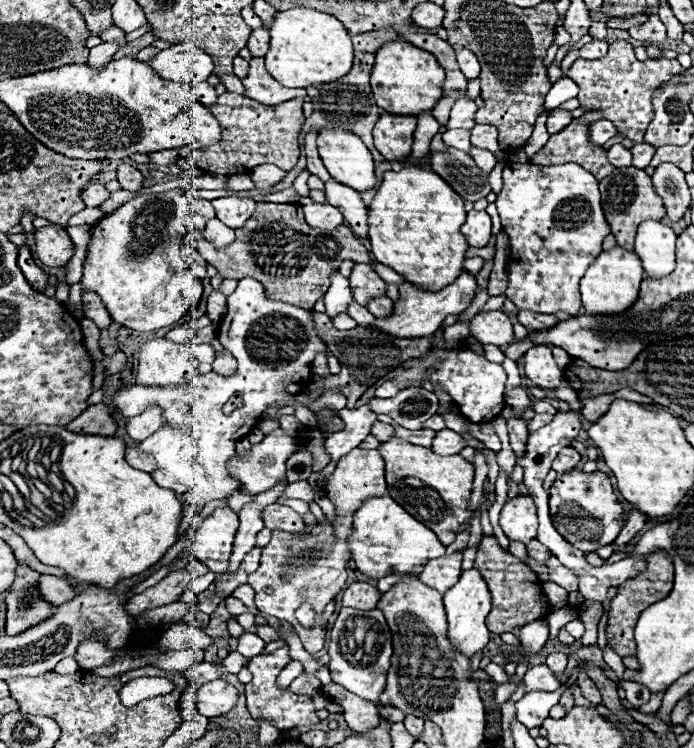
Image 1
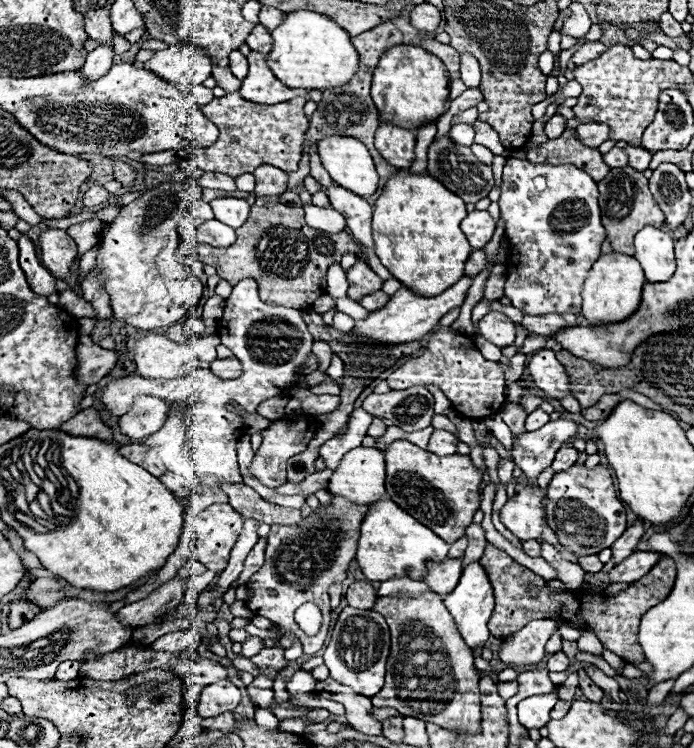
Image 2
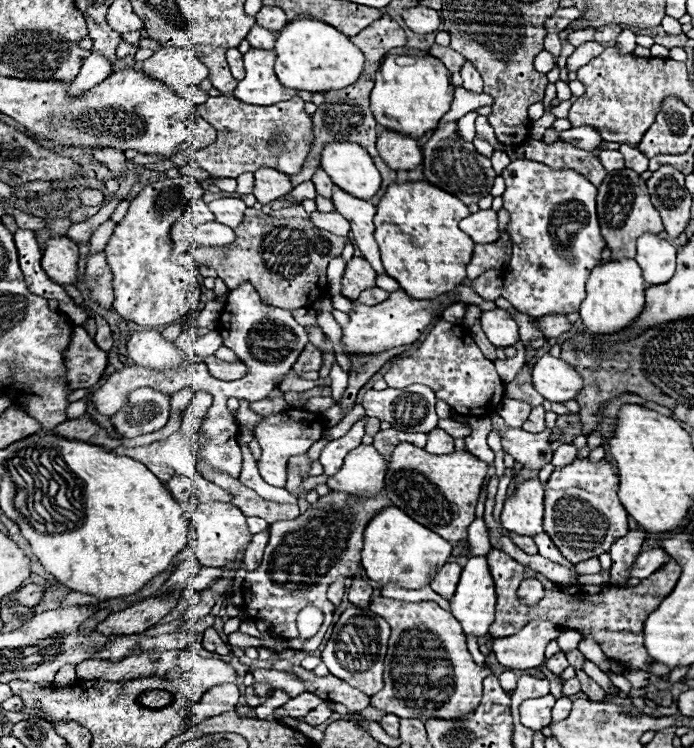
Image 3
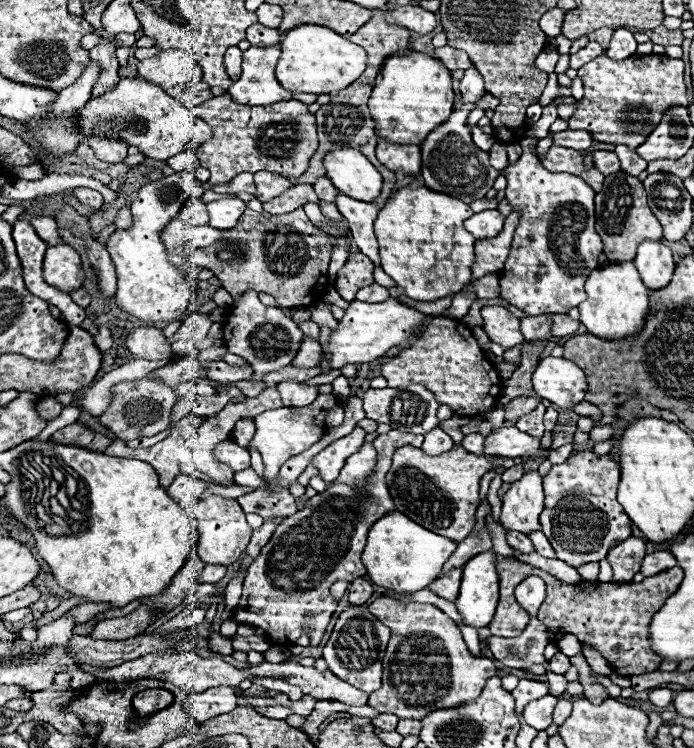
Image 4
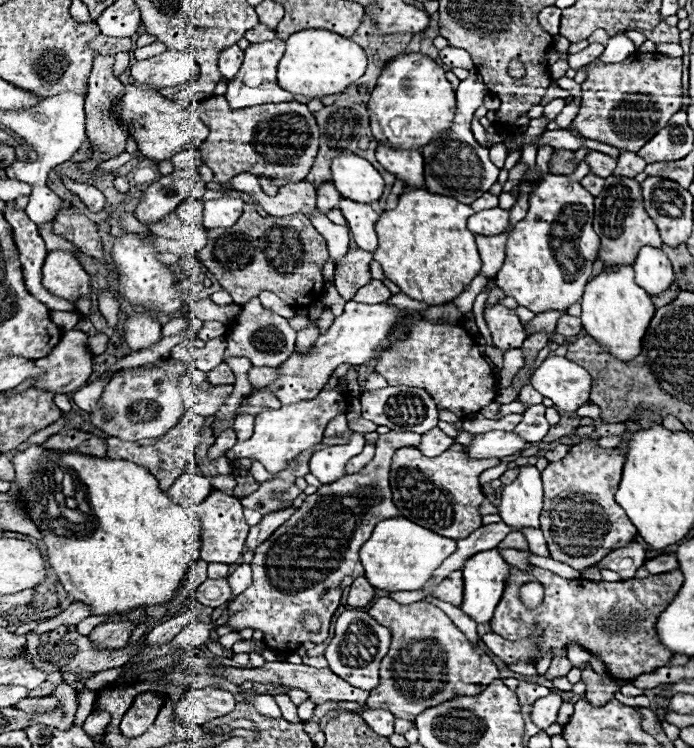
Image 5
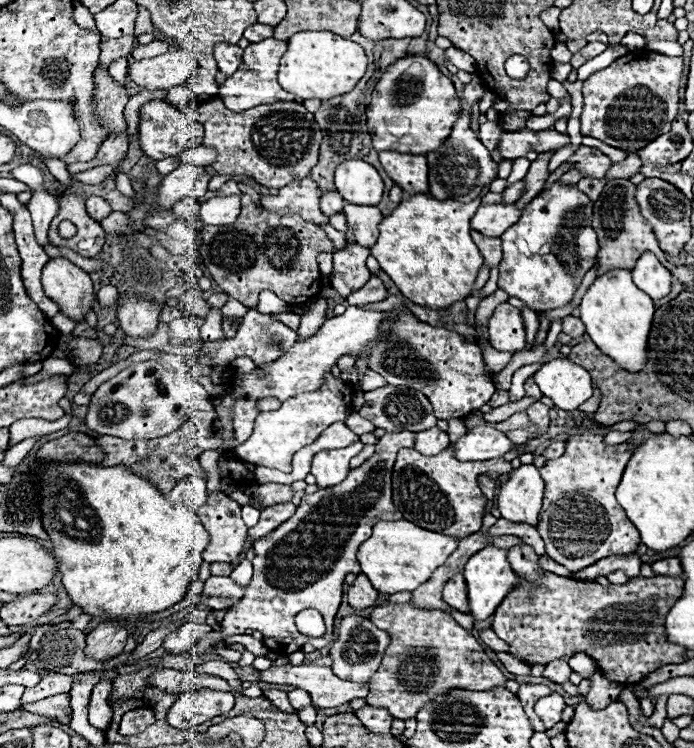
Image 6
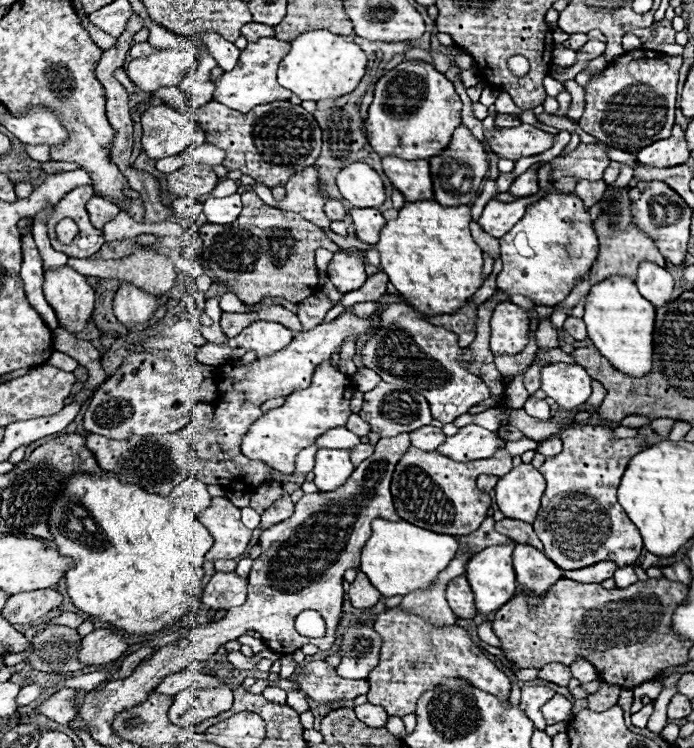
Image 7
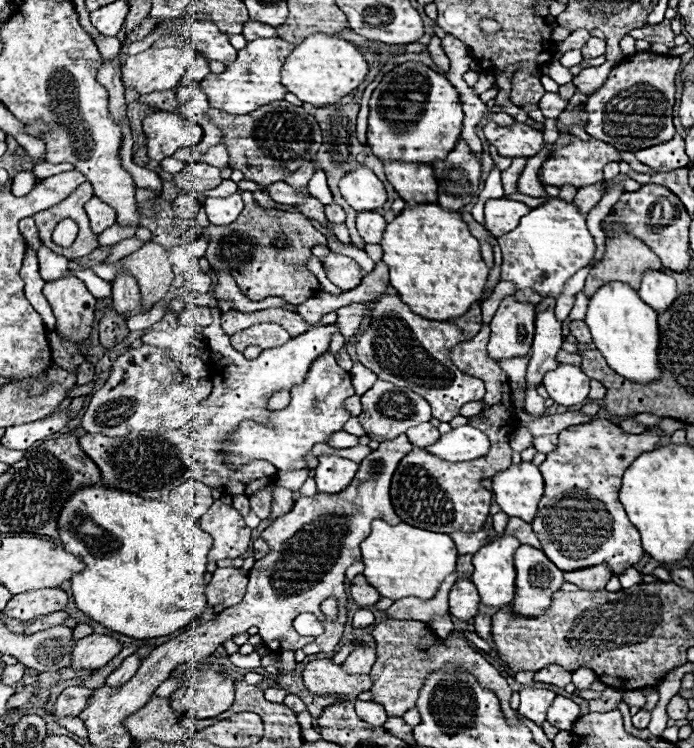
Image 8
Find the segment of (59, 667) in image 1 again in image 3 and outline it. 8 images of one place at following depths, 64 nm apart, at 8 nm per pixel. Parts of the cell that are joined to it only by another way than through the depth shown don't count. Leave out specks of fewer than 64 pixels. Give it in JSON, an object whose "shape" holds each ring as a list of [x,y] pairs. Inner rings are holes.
{"shape":[[[66,664],[57,672],[53,683],[56,687],[60,687],[72,684],[72,682],[76,682],[76,680],[77,676],[75,666]]]}

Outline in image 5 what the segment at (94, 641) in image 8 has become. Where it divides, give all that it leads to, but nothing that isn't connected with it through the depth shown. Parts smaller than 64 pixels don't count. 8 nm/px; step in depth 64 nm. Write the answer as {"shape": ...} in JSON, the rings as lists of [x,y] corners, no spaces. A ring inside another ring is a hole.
{"shape":[[[128,620],[102,622],[88,636],[100,648],[122,648],[128,642],[128,638],[136,626],[138,626],[138,622],[128,622]]]}

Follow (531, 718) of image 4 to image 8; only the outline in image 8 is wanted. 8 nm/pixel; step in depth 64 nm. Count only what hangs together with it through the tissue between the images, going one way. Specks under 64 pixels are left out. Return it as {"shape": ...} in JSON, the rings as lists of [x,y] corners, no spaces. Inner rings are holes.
{"shape":[[[556,696],[556,700],[548,706],[546,714],[548,714],[546,720],[552,726],[556,726],[560,730],[570,730],[572,724],[576,722],[576,718],[580,716],[580,708],[572,700],[568,700],[564,696]]]}

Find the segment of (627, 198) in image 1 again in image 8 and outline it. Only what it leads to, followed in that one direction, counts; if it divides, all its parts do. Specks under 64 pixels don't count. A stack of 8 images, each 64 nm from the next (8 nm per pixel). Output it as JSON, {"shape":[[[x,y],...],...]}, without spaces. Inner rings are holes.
{"shape":[[[614,224],[610,234],[606,236],[606,252],[602,256],[600,262],[594,264],[594,268],[590,270],[588,278],[586,278],[586,286],[584,286],[584,294],[590,298],[596,288],[600,288],[602,284],[608,284],[612,280],[620,280],[620,282],[626,282],[630,284],[634,290],[638,290],[640,286],[640,278],[642,278],[642,272],[644,270],[660,270],[662,264],[660,264],[660,258],[652,252],[652,248],[648,248],[642,240],[636,240],[636,236],[632,236],[630,232],[626,232],[620,224]]]}

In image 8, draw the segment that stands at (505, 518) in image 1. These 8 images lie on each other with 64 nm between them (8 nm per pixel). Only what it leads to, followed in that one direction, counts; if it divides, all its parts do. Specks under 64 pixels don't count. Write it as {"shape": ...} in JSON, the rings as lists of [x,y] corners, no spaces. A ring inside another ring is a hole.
{"shape":[[[532,462],[512,464],[492,478],[492,492],[502,512],[532,522],[544,494],[544,480],[538,466]]]}

